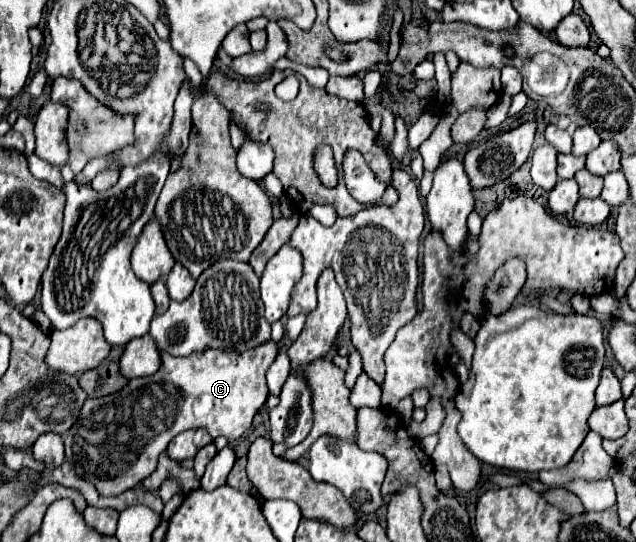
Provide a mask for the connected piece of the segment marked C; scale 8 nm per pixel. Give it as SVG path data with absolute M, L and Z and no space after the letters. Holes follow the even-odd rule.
M272 340L266 342L264 346L256 346L246 352L206 350L186 357L162 354L162 366L150 378L130 380L130 384L116 394L110 394L104 398L88 398L84 402L76 424L72 426L72 430L64 440L66 460L74 466L76 474L92 482L102 496L118 496L134 488L148 474L152 474L156 470L158 456L166 450L170 440L188 428L206 428L214 440L218 436L226 436L228 440L238 440L252 426L256 412L264 406L268 398L268 386L264 376L270 364L274 362L276 354L278 354L278 346ZM82 422L88 422L86 424L88 430L112 430L112 432L106 436L102 446L94 446L78 436L78 430L84 428Z

